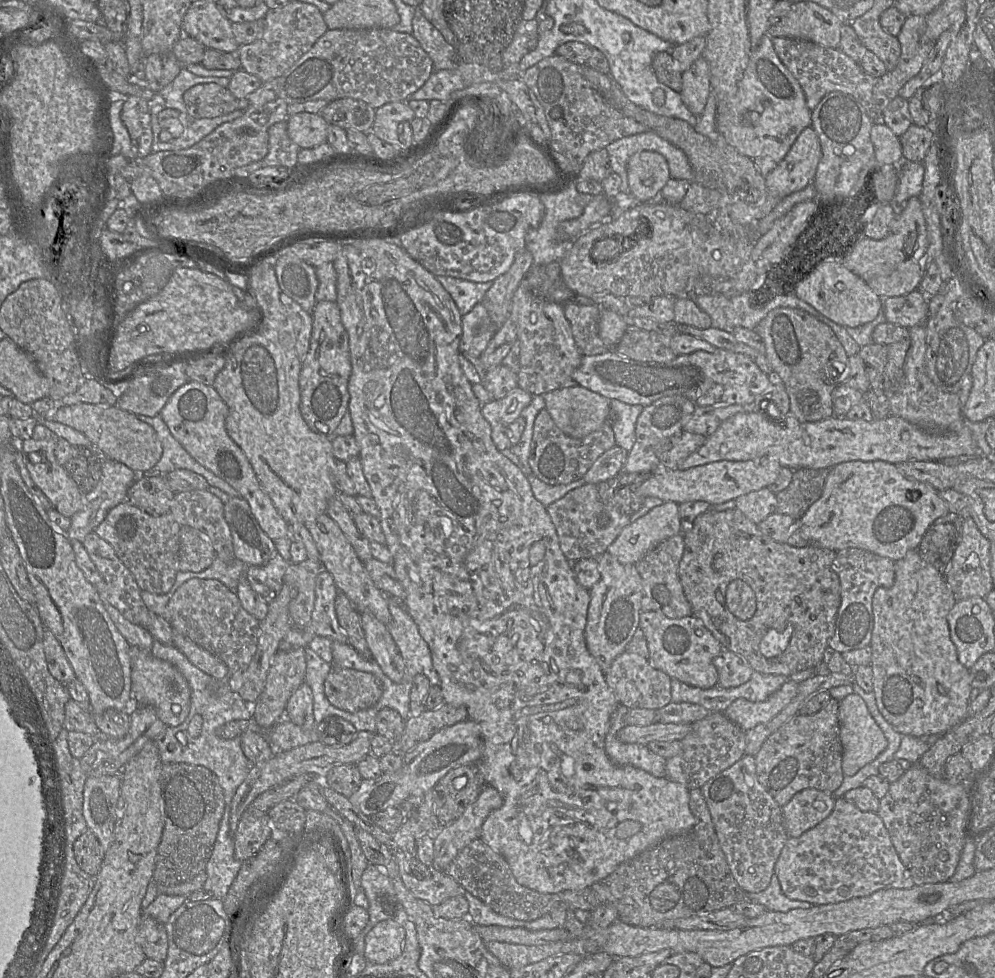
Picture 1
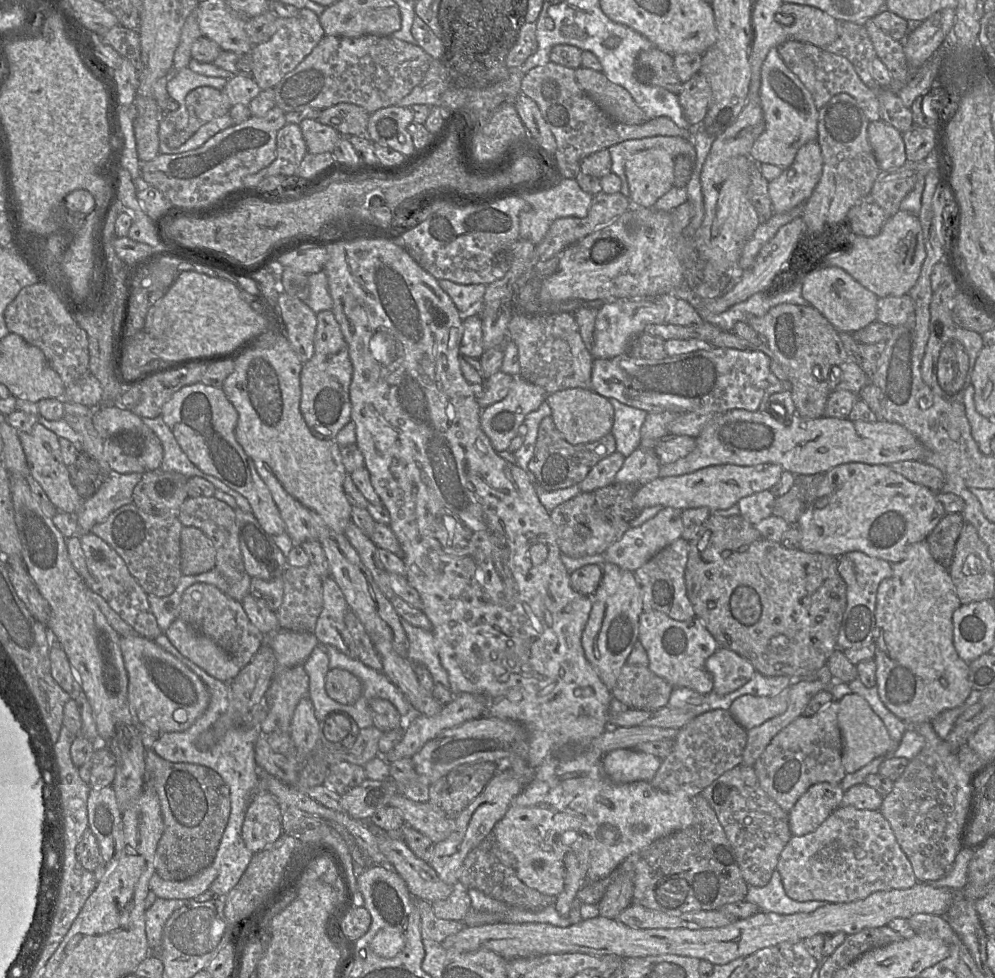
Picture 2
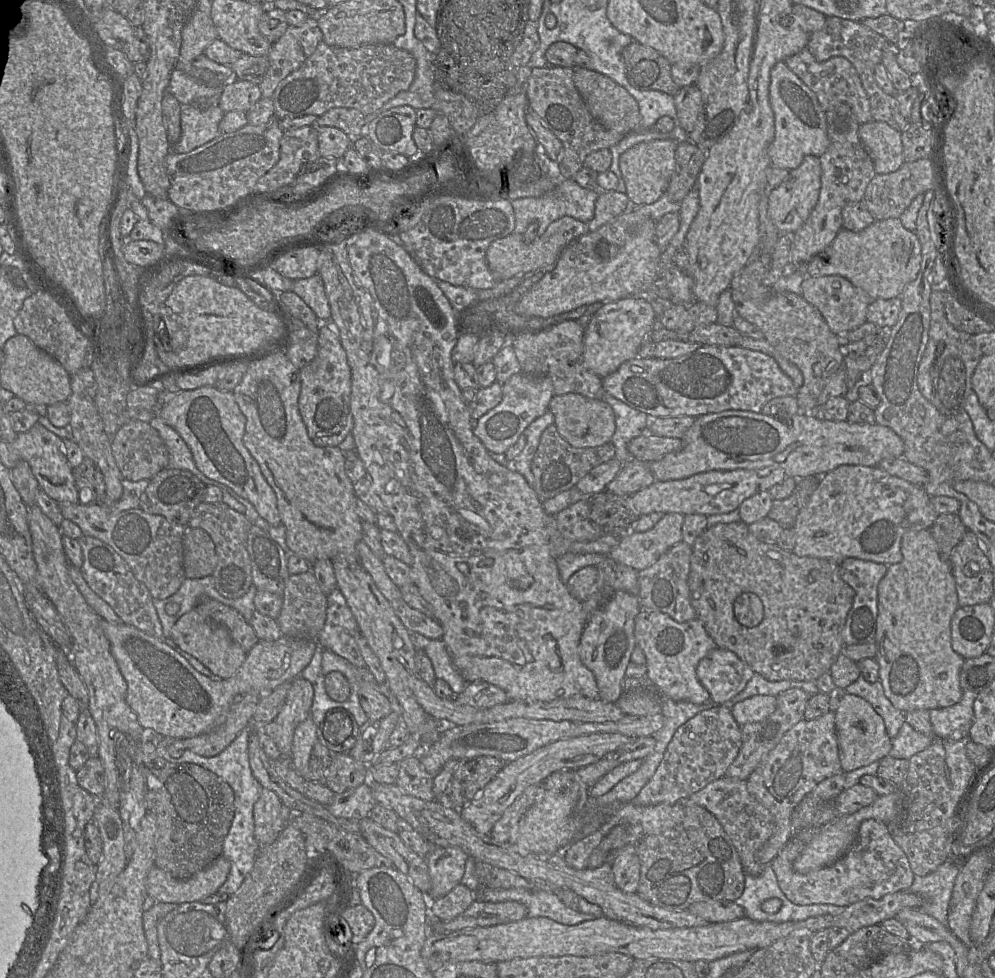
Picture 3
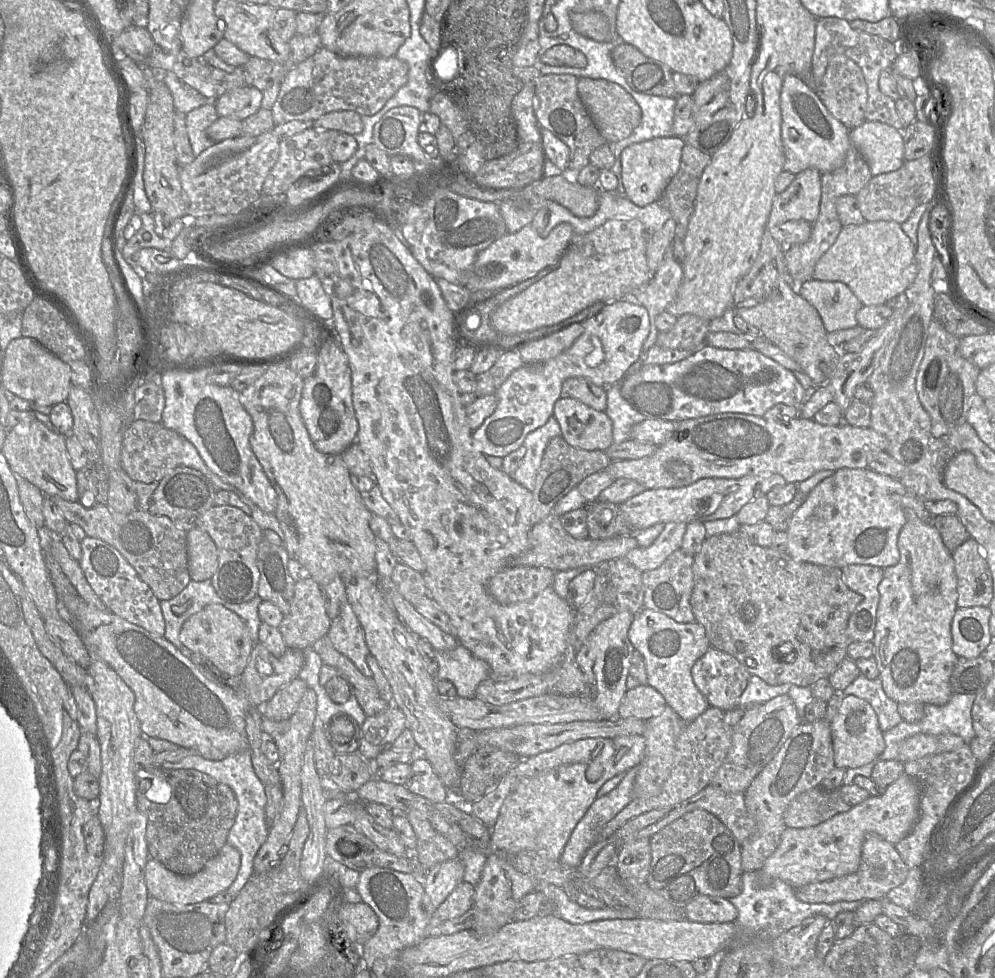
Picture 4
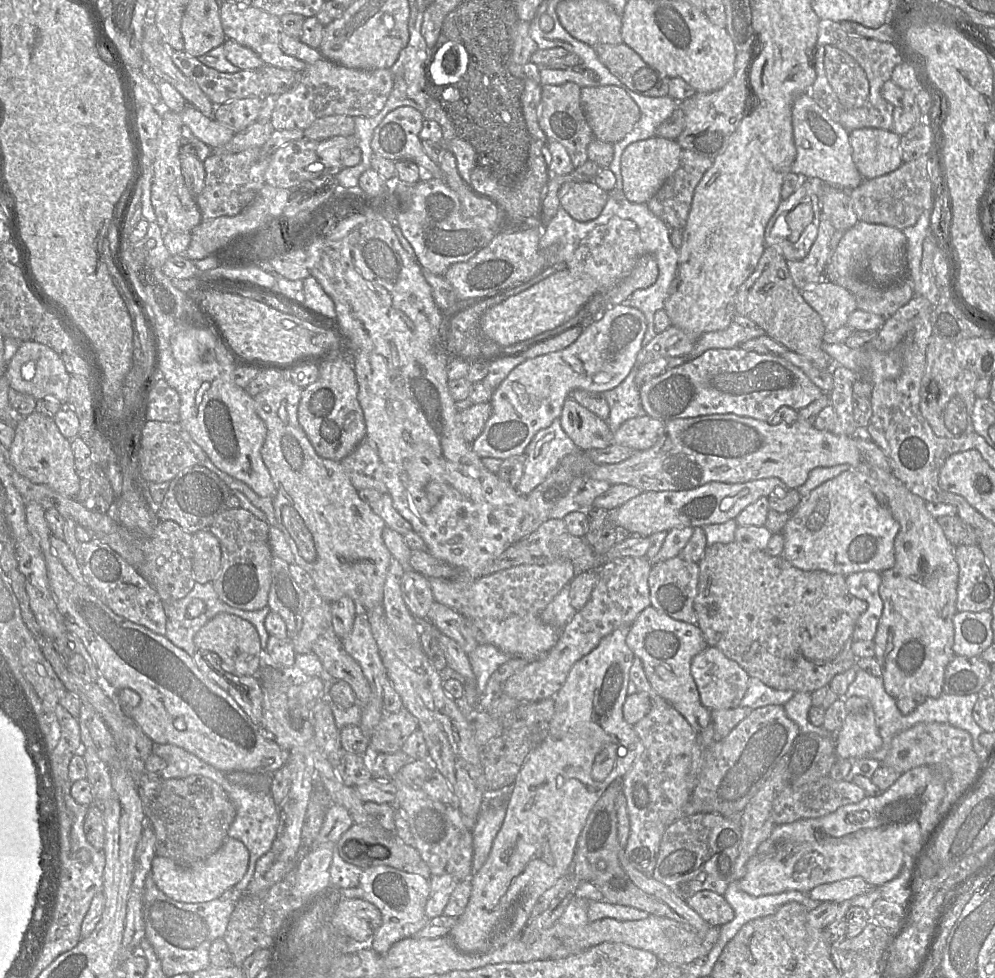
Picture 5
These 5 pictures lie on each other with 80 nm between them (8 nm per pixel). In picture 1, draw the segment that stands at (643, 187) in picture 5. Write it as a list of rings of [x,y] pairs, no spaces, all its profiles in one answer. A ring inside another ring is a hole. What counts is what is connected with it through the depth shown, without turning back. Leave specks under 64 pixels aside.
[[[654,151],[635,153],[627,164],[631,195],[640,203],[647,203],[661,194],[671,179],[665,157]]]

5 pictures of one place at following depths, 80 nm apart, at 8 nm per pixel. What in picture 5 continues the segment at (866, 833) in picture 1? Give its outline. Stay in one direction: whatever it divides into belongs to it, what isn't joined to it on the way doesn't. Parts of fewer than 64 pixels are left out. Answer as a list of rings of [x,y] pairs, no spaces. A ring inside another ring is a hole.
[[[858,876],[821,884],[813,888],[808,895],[820,902],[842,902],[854,897],[873,897],[874,900],[880,897],[877,887]]]

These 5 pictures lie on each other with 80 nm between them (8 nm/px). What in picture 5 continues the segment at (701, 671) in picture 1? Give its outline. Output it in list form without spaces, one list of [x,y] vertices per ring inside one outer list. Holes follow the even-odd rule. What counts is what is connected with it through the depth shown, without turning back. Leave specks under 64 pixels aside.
[[[652,606],[645,608],[631,625],[626,643],[642,662],[653,690],[671,704],[697,732],[711,723],[710,710],[703,706],[691,674],[692,658],[707,646],[696,623],[676,620]]]

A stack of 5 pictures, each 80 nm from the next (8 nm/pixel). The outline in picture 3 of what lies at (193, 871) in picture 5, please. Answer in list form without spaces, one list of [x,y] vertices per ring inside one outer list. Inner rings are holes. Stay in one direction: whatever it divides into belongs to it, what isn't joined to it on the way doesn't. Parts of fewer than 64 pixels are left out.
[[[220,855],[209,866],[191,877],[176,879],[154,865],[146,880],[147,894],[164,903],[199,901],[204,896],[218,891],[226,881],[230,868],[230,861]]]

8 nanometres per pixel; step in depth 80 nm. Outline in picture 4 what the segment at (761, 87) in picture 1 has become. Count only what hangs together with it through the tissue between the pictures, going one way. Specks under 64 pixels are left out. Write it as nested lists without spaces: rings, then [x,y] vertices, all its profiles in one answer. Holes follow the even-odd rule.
[[[785,76],[780,94],[780,108],[784,171],[797,175],[808,168],[814,168],[824,174],[843,165],[851,147],[849,129],[831,115],[817,94],[801,77]]]

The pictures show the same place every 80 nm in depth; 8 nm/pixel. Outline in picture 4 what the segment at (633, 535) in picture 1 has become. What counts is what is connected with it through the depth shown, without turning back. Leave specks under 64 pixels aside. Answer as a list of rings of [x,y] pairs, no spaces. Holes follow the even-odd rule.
[[[685,522],[665,523],[650,546],[638,546],[630,550],[624,558],[642,572],[659,567],[671,553],[681,547],[686,525]]]

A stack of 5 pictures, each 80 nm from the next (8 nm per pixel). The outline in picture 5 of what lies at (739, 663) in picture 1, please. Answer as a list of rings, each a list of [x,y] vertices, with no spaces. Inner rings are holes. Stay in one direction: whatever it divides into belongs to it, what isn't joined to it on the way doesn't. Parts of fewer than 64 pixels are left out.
[[[706,646],[692,658],[691,674],[696,683],[701,703],[710,711],[740,706],[750,679],[748,673],[737,662],[729,659],[714,646]]]

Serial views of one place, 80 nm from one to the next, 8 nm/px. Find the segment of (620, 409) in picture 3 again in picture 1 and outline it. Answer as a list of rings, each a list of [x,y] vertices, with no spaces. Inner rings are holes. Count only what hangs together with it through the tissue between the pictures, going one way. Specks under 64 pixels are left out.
[[[610,399],[613,411],[611,421],[616,445],[630,451],[635,443],[635,426],[638,416],[643,410],[641,405],[624,403],[618,399]]]

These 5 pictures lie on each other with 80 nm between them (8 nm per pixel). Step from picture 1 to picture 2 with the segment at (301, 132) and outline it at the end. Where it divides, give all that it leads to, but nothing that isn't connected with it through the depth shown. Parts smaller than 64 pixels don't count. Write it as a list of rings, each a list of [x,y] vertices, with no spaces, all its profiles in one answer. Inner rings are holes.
[[[303,119],[299,124],[308,153],[319,154],[333,151],[341,137],[334,128],[321,124],[318,119]]]

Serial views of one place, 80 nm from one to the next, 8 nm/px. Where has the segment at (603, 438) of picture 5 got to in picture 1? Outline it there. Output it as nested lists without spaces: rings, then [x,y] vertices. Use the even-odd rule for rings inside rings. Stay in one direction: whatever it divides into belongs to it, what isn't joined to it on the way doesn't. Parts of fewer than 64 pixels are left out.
[[[580,385],[547,392],[543,399],[555,424],[572,438],[583,438],[610,421],[610,399]]]

